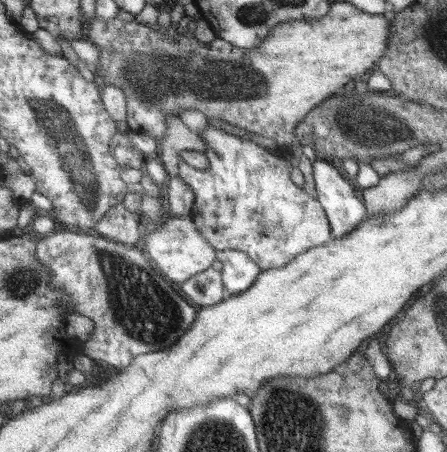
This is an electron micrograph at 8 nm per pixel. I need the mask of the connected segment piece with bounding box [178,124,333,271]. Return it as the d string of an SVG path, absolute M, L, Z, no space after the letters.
M212 124L206 127L207 130L198 136L206 141L204 155L210 161L208 170L200 170L180 162L178 174L186 184L190 185L195 194L191 216L199 226L200 232L217 250L245 252L265 271L283 267L292 262L296 255L322 246L333 239L323 205L290 180L290 170L286 160L270 154L266 146L231 136L222 129L213 128Z

